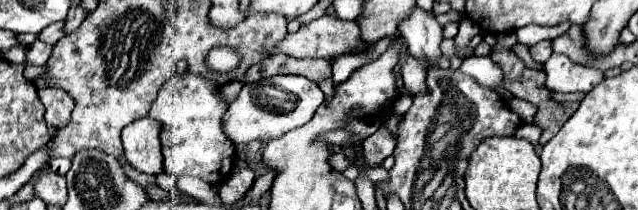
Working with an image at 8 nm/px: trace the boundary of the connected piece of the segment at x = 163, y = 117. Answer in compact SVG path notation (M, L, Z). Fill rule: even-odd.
M190 71L186 73L174 73L158 91L158 99L154 101L148 117L154 117L160 125L162 125L162 153L164 153L164 169L174 175L174 177L182 177L182 175L194 175L210 185L220 185L232 171L234 165L234 143L230 143L230 139L226 139L226 135L222 135L222 115L226 111L226 103L222 101L220 93L218 93L218 83L200 75L194 75Z

